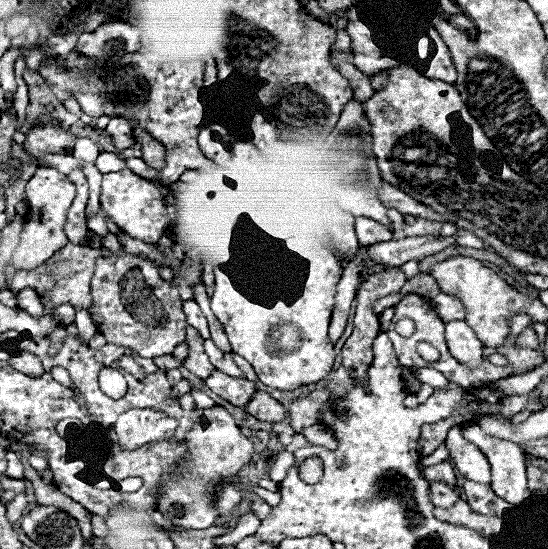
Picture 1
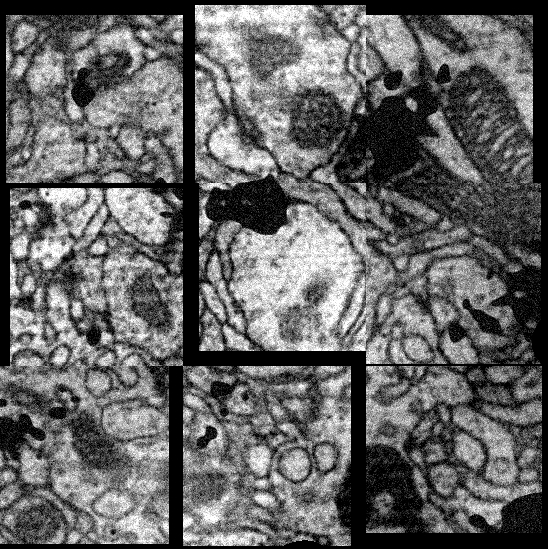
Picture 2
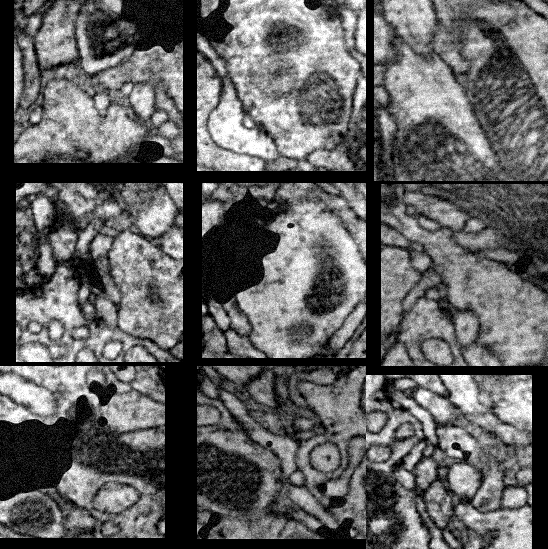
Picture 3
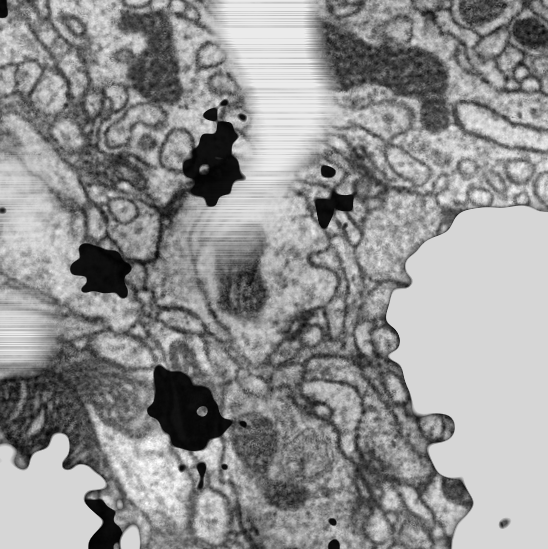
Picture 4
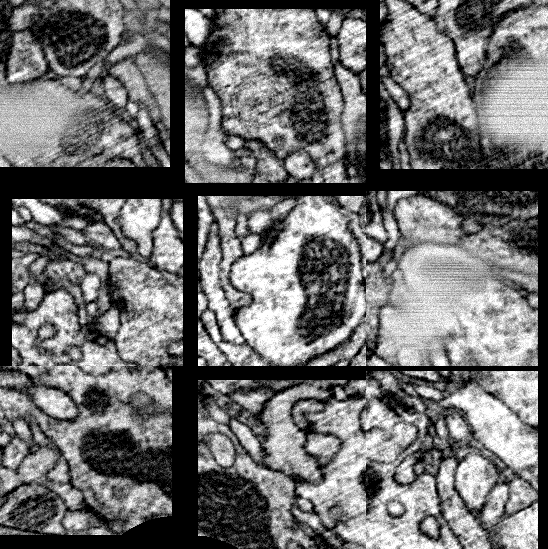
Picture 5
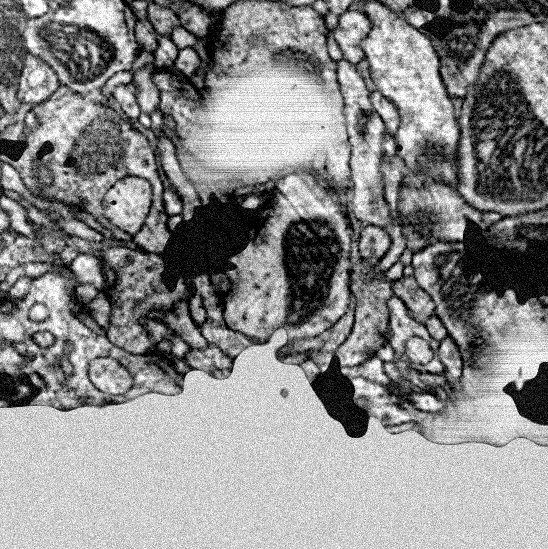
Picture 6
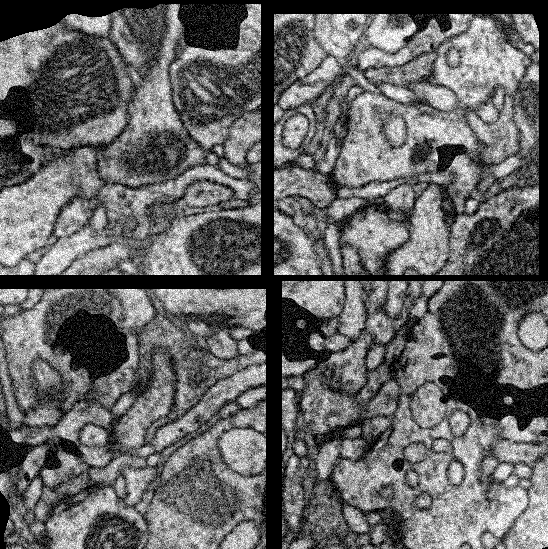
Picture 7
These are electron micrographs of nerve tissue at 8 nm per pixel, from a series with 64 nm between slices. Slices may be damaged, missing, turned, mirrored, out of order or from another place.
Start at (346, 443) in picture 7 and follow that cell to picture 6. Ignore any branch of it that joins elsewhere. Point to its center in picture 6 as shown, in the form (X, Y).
(86, 292)

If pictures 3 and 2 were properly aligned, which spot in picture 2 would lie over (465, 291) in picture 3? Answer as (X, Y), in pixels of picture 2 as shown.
(443, 287)

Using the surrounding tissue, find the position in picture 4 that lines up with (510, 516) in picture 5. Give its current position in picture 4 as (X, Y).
(9, 57)

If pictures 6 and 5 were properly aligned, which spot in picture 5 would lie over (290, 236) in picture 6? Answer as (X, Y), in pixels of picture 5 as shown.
(305, 248)

